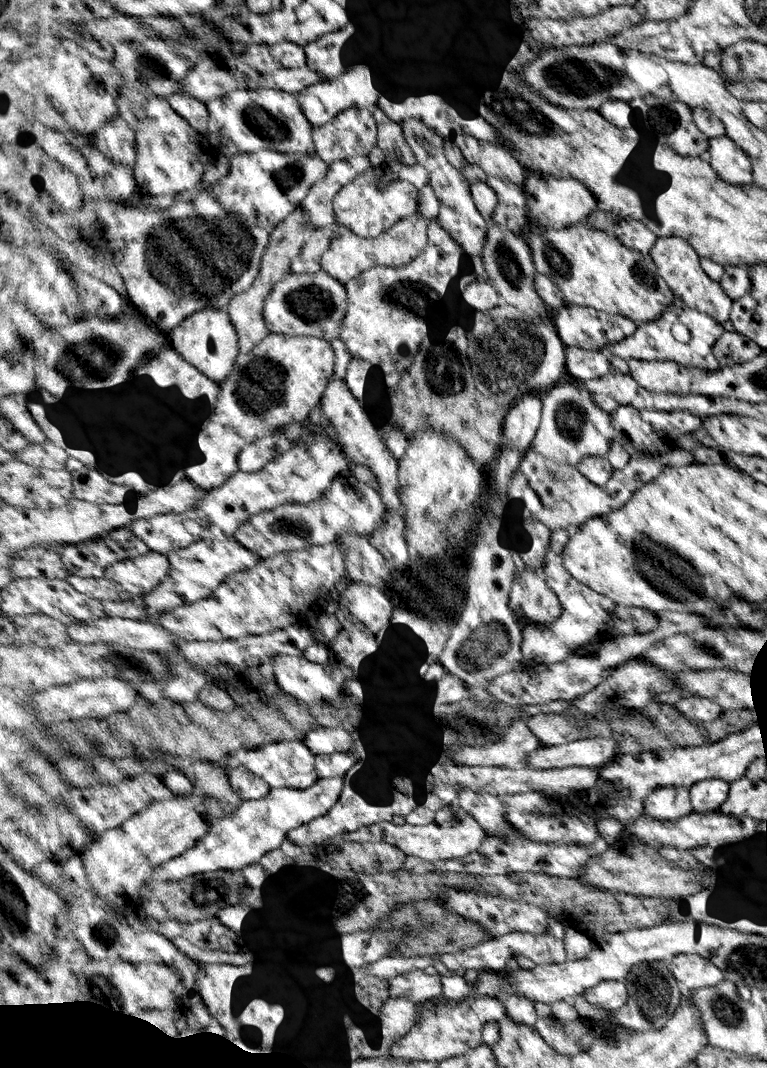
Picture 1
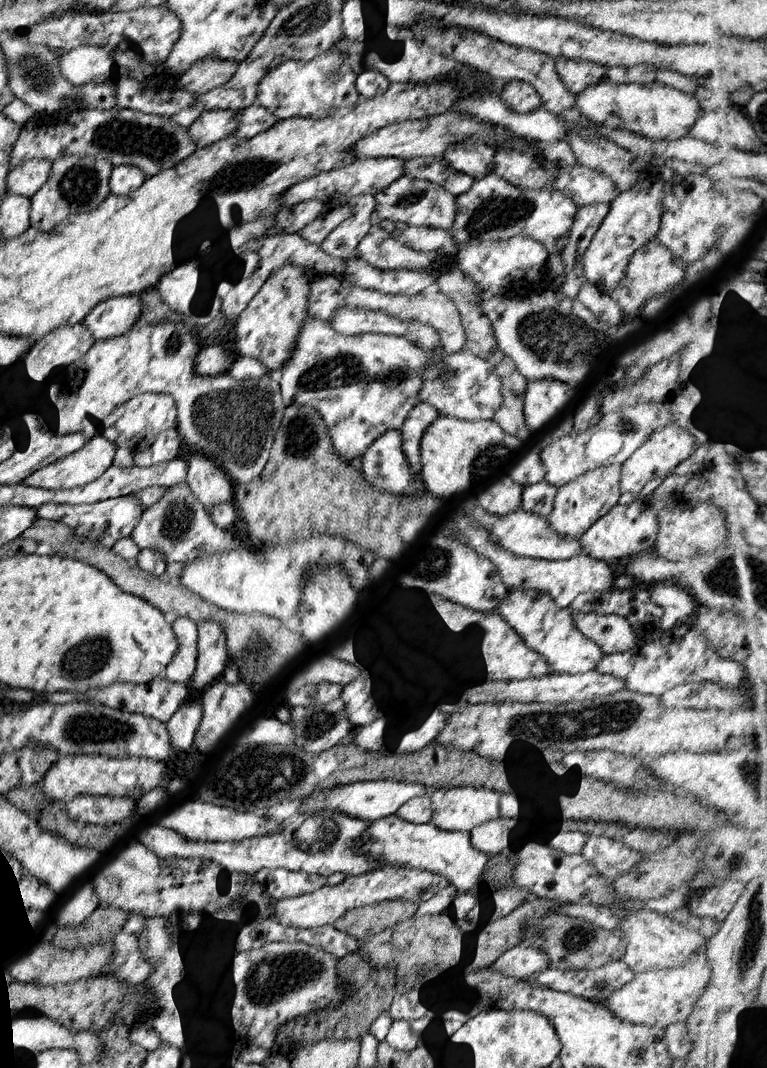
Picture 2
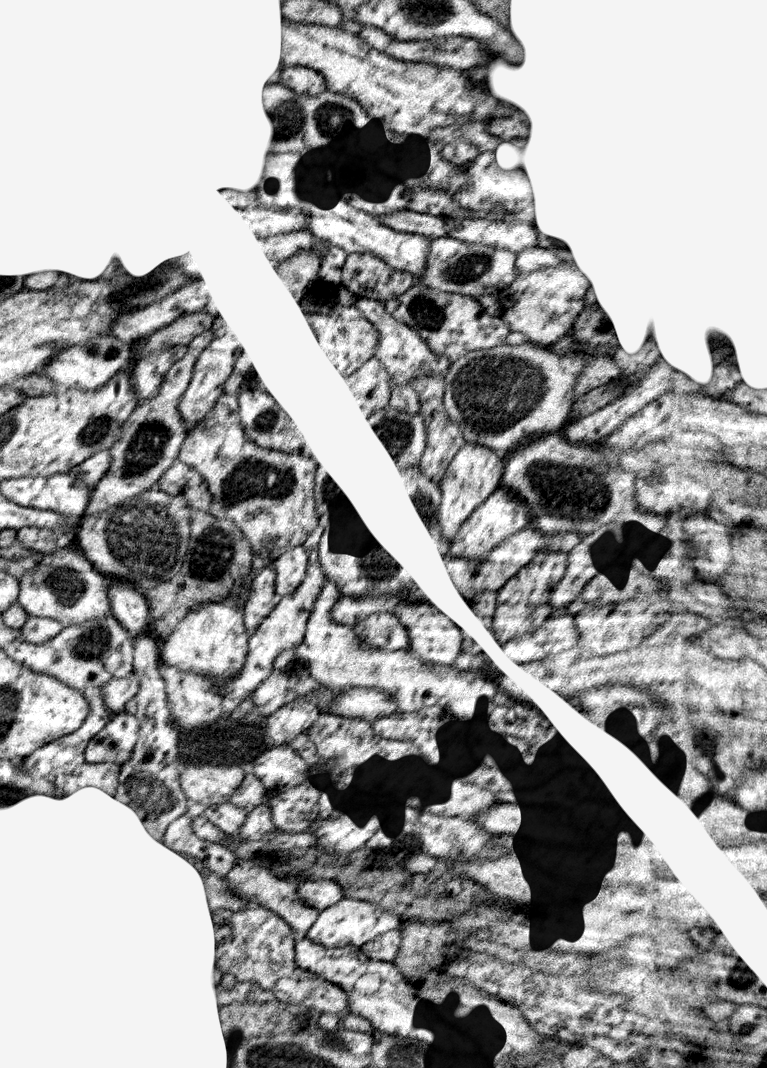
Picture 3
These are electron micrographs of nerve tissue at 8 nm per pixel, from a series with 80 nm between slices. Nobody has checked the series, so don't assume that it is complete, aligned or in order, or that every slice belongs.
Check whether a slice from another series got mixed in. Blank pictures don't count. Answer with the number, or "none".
none

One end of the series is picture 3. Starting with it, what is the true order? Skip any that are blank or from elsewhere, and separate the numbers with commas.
3, 1, 2

